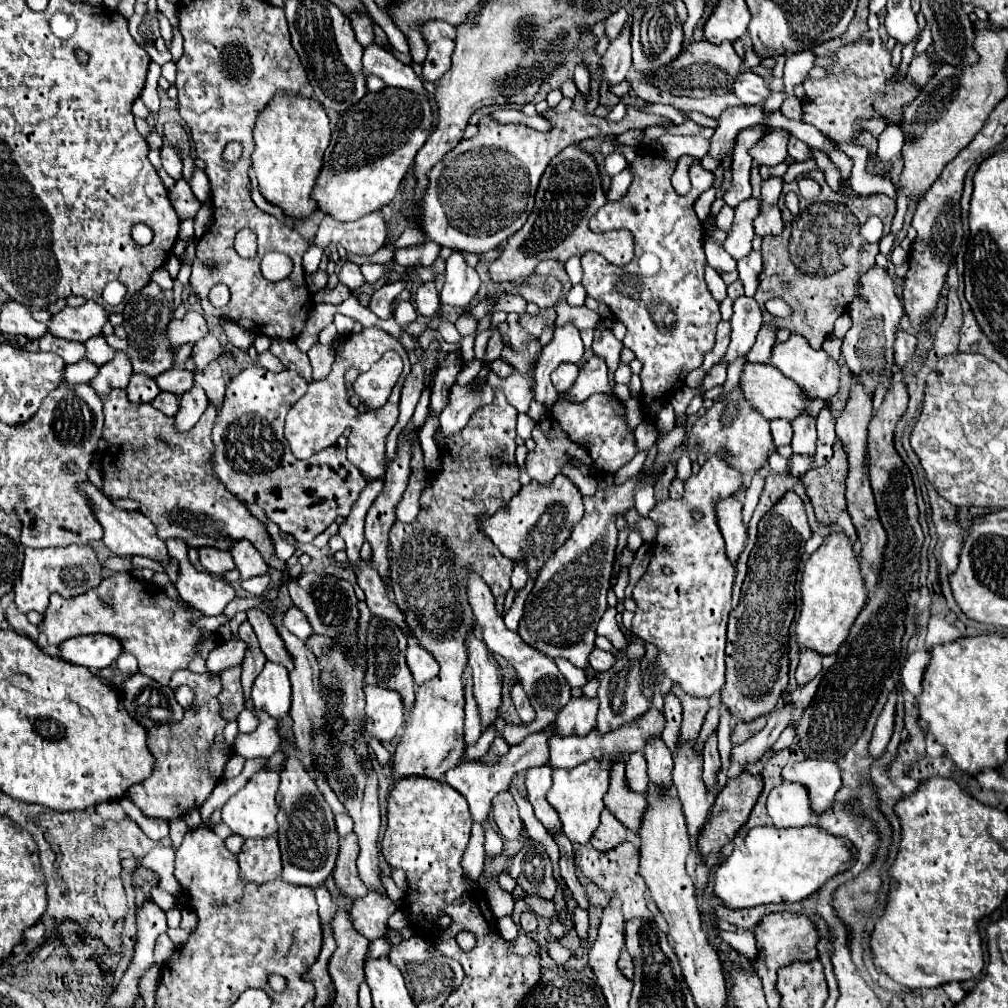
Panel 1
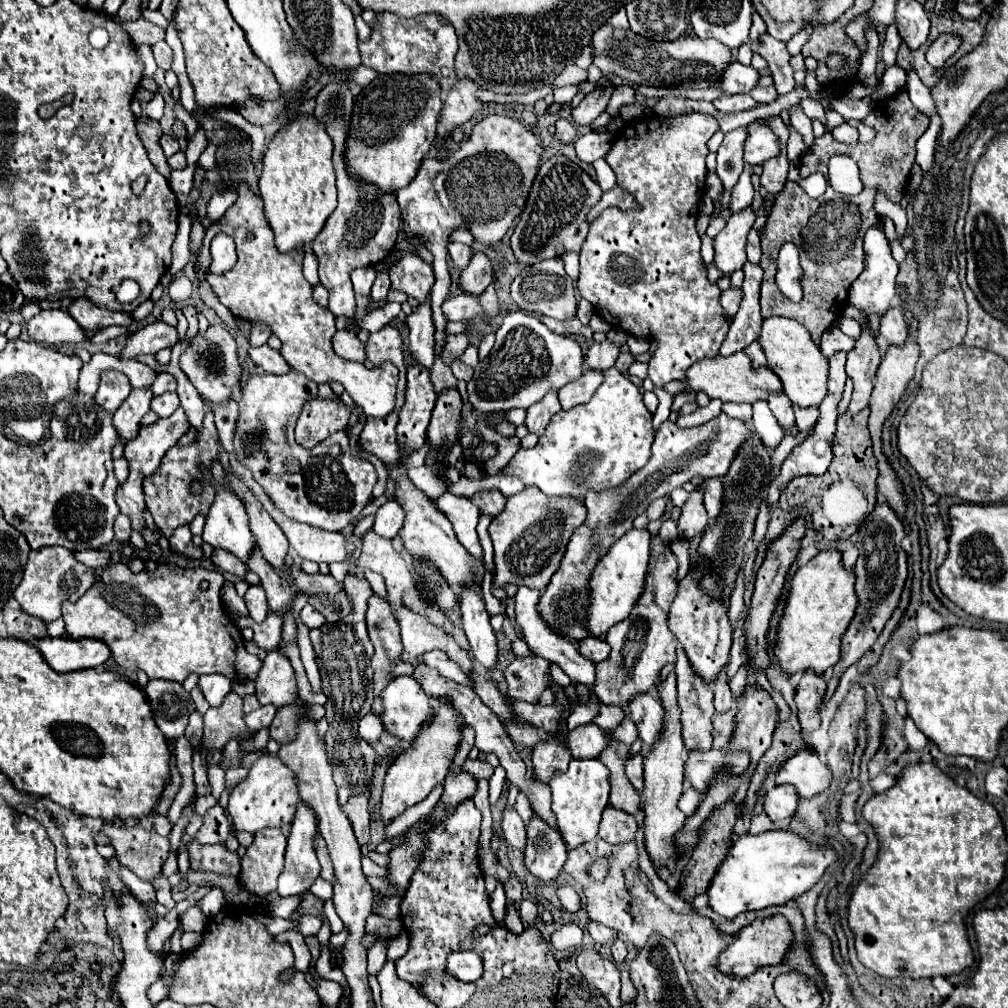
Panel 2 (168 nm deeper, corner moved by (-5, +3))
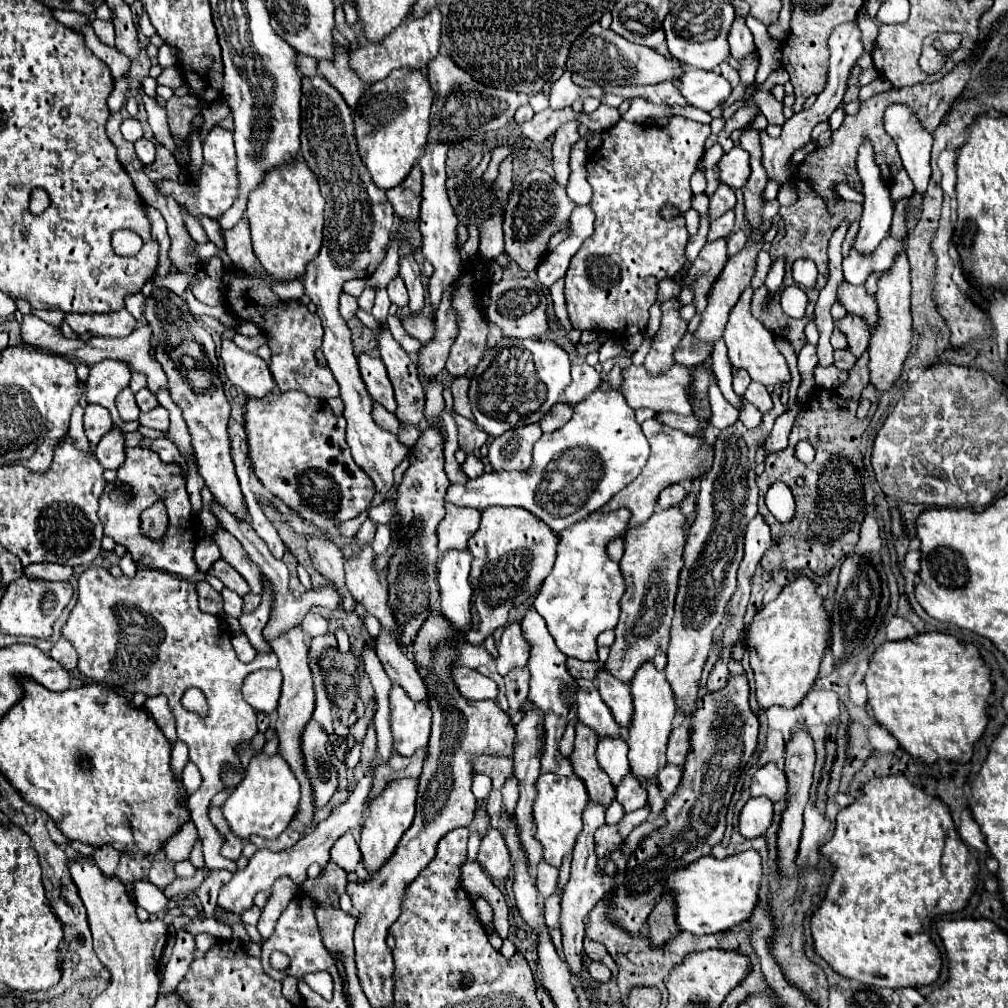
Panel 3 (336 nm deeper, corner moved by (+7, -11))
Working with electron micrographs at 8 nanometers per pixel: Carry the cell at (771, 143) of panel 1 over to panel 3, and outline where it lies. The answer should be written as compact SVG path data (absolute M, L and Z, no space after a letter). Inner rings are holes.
M734 146L730 152L726 152L720 162L718 162L718 172L720 180L730 186L730 188L742 188L744 182L750 176L750 162L748 162L748 152L742 150L740 146Z

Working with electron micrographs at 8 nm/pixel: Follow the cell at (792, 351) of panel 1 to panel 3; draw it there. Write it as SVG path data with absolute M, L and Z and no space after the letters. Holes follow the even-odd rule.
M752 288L744 290L744 294L740 296L740 300L736 302L736 306L730 310L730 318L724 330L724 342L728 348L728 360L734 368L744 368L748 370L750 378L754 382L760 382L764 386L780 386L782 382L790 380L790 370L788 364L784 360L784 356L778 352L778 348L774 346L774 336L772 332L768 332L760 320L756 320L750 312L750 300L752 300Z

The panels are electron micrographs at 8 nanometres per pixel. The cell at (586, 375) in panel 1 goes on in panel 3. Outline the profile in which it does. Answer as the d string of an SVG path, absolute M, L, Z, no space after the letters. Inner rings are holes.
M558 402L556 406L552 406L552 410L540 420L540 428L542 432L554 432L558 428L562 428L568 420L572 418L572 408L564 402Z

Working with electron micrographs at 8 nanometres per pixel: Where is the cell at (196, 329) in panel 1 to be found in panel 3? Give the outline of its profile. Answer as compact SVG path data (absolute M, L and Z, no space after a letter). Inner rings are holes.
M104 360L96 366L92 366L90 376L84 382L88 404L100 404L106 410L110 410L114 425L124 433L137 431L140 426L138 421L124 422L118 416L118 410L114 404L114 398L128 386L128 382L130 382L128 366L124 362L116 362L116 360Z

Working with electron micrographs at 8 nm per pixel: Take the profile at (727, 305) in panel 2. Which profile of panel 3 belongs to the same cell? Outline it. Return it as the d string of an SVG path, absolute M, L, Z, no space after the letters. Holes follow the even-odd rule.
M686 334L680 340L680 346L676 346L676 354L672 354L672 358L676 358L676 364L684 366L684 368L692 368L694 364L700 364L704 358L708 358L708 352L712 348L710 346L698 346L694 348L692 344L692 334Z

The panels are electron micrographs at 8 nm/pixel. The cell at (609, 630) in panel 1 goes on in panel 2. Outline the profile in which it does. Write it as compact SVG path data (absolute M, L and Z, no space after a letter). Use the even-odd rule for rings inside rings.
M630 530L626 536L622 536L618 542L612 544L610 552L600 560L600 564L592 572L592 582L590 582L592 604L588 608L588 630L592 636L606 634L608 628L622 622L634 608L634 602L642 592L648 568L648 558L650 558L648 544L650 544L650 534L646 530Z

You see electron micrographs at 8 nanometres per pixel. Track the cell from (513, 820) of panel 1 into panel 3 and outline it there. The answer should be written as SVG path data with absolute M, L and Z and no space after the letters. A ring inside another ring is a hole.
M490 828L488 834L482 838L478 850L478 862L486 870L486 874L494 880L506 880L510 876L512 860L508 848L504 846L500 830Z

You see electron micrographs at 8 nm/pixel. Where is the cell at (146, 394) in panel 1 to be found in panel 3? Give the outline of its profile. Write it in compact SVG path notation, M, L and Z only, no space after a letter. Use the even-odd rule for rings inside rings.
M120 428L110 430L98 444L98 454L94 450L94 456L98 456L98 462L104 466L104 470L118 470L118 466L124 462L124 438L120 434Z

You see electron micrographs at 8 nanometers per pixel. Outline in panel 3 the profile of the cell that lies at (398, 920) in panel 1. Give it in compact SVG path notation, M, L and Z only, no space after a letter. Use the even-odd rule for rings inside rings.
M288 976L282 981L282 993L295 1007L301 1002L301 996L297 989L297 983L298 980L292 976Z

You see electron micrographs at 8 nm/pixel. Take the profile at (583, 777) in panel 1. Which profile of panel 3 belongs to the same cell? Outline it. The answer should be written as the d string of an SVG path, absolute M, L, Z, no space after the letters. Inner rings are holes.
M540 774L536 780L536 800L534 800L534 824L536 840L542 844L544 860L560 868L562 858L572 854L576 836L582 830L582 812L588 802L588 792L584 782L578 776L558 776L558 774Z

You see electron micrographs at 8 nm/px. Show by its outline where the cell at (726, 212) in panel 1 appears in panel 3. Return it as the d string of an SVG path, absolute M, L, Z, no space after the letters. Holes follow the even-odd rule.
M720 184L718 190L710 196L710 206L708 206L708 218L710 222L720 218L724 212L732 210L736 204L736 196L734 196L734 190L726 184Z

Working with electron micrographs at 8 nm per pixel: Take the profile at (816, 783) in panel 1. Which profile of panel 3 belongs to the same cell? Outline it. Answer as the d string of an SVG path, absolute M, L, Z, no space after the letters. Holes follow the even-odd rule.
M768 762L766 766L758 768L756 774L752 776L750 784L750 794L752 796L766 796L772 802L784 800L788 788L786 788L786 774L780 770L774 762Z

